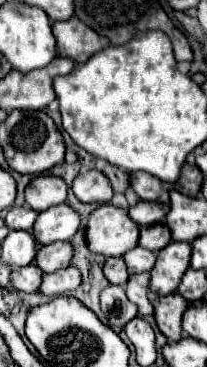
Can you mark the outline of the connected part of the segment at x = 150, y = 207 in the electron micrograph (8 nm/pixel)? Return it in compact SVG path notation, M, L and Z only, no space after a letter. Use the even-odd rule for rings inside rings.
M139 200L133 208L129 208L129 216L141 226L151 226L151 224L159 224L159 222L165 220L167 208L159 202Z

